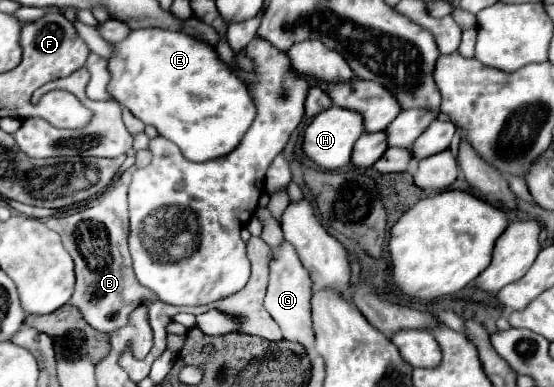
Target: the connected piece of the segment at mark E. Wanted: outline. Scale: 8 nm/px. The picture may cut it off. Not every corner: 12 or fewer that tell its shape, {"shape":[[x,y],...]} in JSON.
{"shape":[[133,30],[109,94],[191,162],[255,118],[243,80],[183,32]]}

